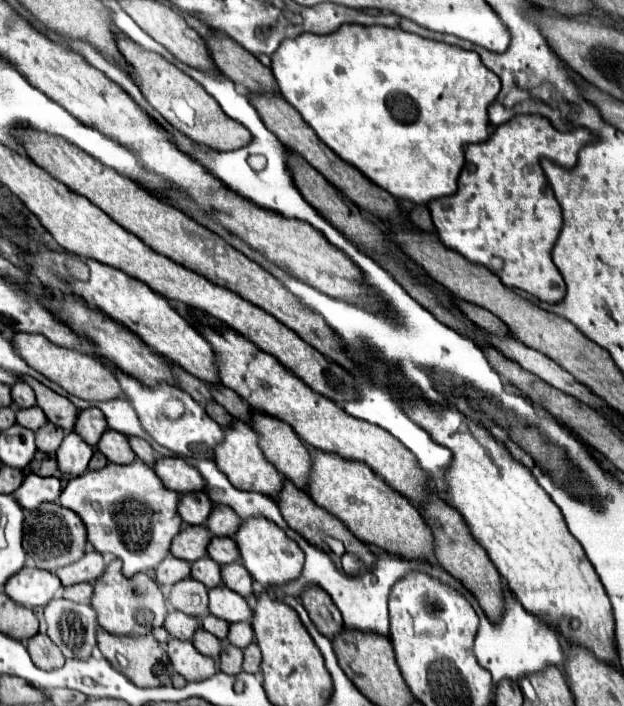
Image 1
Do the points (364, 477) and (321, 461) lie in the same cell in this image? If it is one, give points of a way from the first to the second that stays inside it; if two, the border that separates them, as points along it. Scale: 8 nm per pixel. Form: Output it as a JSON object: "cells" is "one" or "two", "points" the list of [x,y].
{"cells":"one","points":[[339,472]]}

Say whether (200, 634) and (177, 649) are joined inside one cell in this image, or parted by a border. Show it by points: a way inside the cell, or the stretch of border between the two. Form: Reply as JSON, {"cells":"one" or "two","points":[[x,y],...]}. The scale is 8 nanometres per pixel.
{"cells":"two","points":[[192,641],[194,648],[200,654],[210,656],[210,658],[218,662]]}

